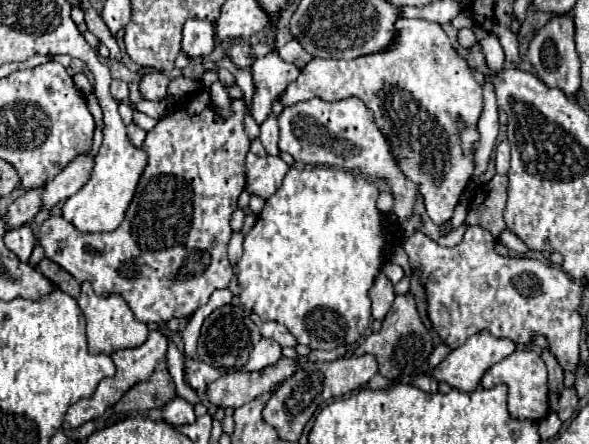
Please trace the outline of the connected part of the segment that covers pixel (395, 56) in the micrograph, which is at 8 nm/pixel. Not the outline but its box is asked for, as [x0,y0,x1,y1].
[282,19,482,225]

